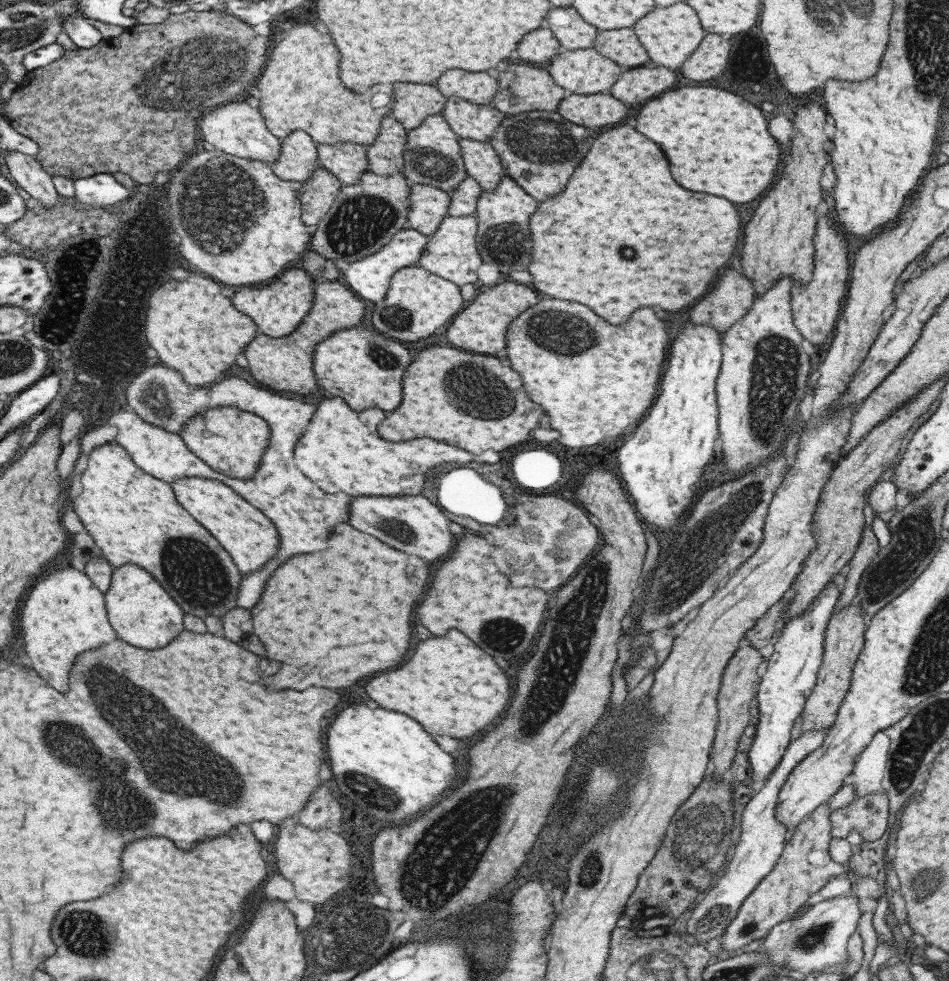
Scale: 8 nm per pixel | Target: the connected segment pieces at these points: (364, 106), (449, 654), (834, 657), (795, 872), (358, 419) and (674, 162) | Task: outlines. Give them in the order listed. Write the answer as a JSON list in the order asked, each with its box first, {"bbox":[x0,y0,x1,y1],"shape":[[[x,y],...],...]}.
[{"bbox":[257,24,387,146],"shape":[[[293,24],[288,30],[280,31],[280,40],[271,46],[270,58],[265,62],[257,87],[260,92],[259,111],[264,117],[267,129],[279,139],[285,139],[293,130],[307,132],[312,140],[320,144],[355,142],[362,146],[372,144],[379,135],[381,120],[387,116],[386,108],[372,108],[368,100],[360,100],[354,91],[344,88],[338,78],[338,48],[332,38],[324,32],[318,32],[312,24]]]},{"bbox":[366,628,512,738],"shape":[[[454,628],[446,636],[420,640],[398,668],[370,678],[366,692],[382,708],[412,716],[430,734],[448,734],[452,738],[472,738],[488,730],[512,696],[510,680],[492,656]]]},{"bbox":[801,602,868,732],"shape":[[[851,602],[831,616],[825,630],[822,664],[819,666],[813,691],[806,699],[805,708],[801,712],[802,732],[825,730],[825,728],[829,730],[835,723],[838,709],[849,691],[853,668],[863,649],[867,628],[868,621],[855,602]]]},{"bbox":[721,800,844,952],"shape":[[[830,800],[823,803],[796,826],[792,838],[785,842],[777,864],[742,903],[739,913],[721,936],[724,950],[728,952],[738,950],[753,940],[762,938],[772,927],[800,910],[806,900],[826,885],[830,879],[844,876],[844,865],[840,866],[834,862],[829,853],[829,844],[833,839],[829,819]]]},{"bbox":[295,396,474,497],"shape":[[[338,396],[324,398],[315,407],[308,428],[296,441],[295,463],[304,476],[327,493],[346,493],[352,497],[420,495],[428,471],[432,472],[448,462],[464,464],[474,456],[467,450],[430,438],[418,437],[400,442],[384,440],[377,428],[386,412],[378,407],[354,412]]]},{"bbox":[634,88,780,202],"shape":[[[672,88],[666,94],[646,101],[640,112],[634,116],[636,130],[656,142],[664,154],[668,156],[670,170],[674,180],[692,190],[692,192],[706,192],[714,196],[724,196],[730,202],[750,202],[754,198],[760,198],[774,182],[774,176],[778,176],[778,164],[780,164],[780,148],[776,140],[768,134],[766,118],[762,112],[752,106],[750,102],[742,100],[740,96],[720,90],[720,88]]]}]

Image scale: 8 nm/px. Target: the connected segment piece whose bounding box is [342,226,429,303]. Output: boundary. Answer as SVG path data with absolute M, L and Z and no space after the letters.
M407 226L399 230L392 240L388 241L378 252L365 256L364 258L352 261L348 270L342 272L342 281L356 296L362 300L369 300L372 303L381 302L388 292L388 285L392 276L400 272L402 268L418 265L421 254L425 251L429 236Z

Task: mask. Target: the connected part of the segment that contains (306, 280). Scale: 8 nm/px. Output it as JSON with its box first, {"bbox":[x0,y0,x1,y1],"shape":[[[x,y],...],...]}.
{"bbox":[231,267,316,338],"shape":[[[292,267],[269,283],[243,286],[232,296],[231,302],[240,312],[243,312],[255,322],[261,333],[272,338],[282,338],[294,332],[312,308],[315,284],[316,282],[305,270]]]}

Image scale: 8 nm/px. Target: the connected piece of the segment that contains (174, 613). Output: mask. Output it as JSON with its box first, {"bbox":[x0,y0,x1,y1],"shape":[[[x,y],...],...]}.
{"bbox":[103,563,185,650],"shape":[[[126,563],[113,568],[109,589],[103,595],[112,628],[118,637],[132,646],[146,650],[162,648],[184,628],[185,614],[180,605],[148,571],[137,564]]]}

